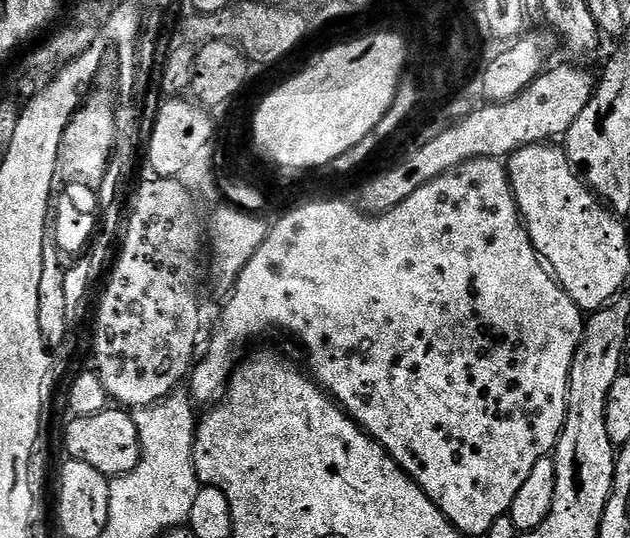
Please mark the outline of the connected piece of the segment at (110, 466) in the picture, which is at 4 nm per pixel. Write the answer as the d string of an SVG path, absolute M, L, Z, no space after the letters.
M108 407L97 415L71 417L67 430L63 433L63 445L67 448L66 456L72 461L89 463L97 467L108 479L120 477L122 473L133 471L139 462L139 436L135 418L126 408Z

